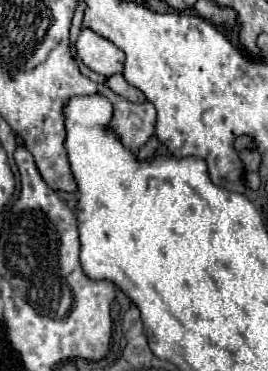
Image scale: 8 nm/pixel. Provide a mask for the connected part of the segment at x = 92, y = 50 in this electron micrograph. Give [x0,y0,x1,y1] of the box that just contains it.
[78,27,124,77]

